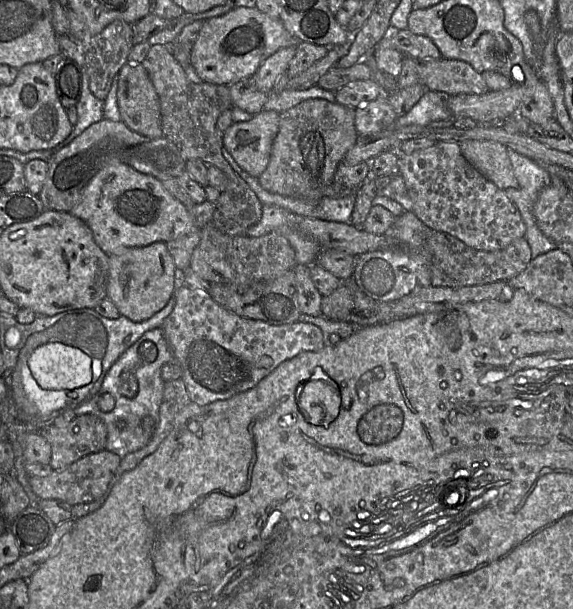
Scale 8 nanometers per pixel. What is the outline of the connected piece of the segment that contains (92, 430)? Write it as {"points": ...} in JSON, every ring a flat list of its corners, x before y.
{"points":[[96,415,76,416,66,427,53,424,38,432,51,446,52,470,61,470,75,461,105,449,107,427]]}

